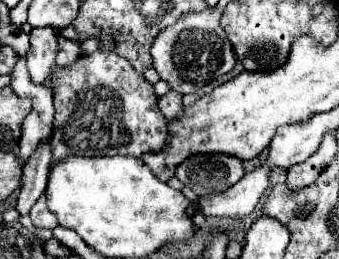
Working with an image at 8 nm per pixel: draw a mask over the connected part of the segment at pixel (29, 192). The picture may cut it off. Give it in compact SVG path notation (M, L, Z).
M42 144L38 152L32 156L32 160L24 166L24 176L22 176L24 184L16 204L16 210L20 214L28 214L32 204L44 194L50 172L48 166L50 166L50 144Z

